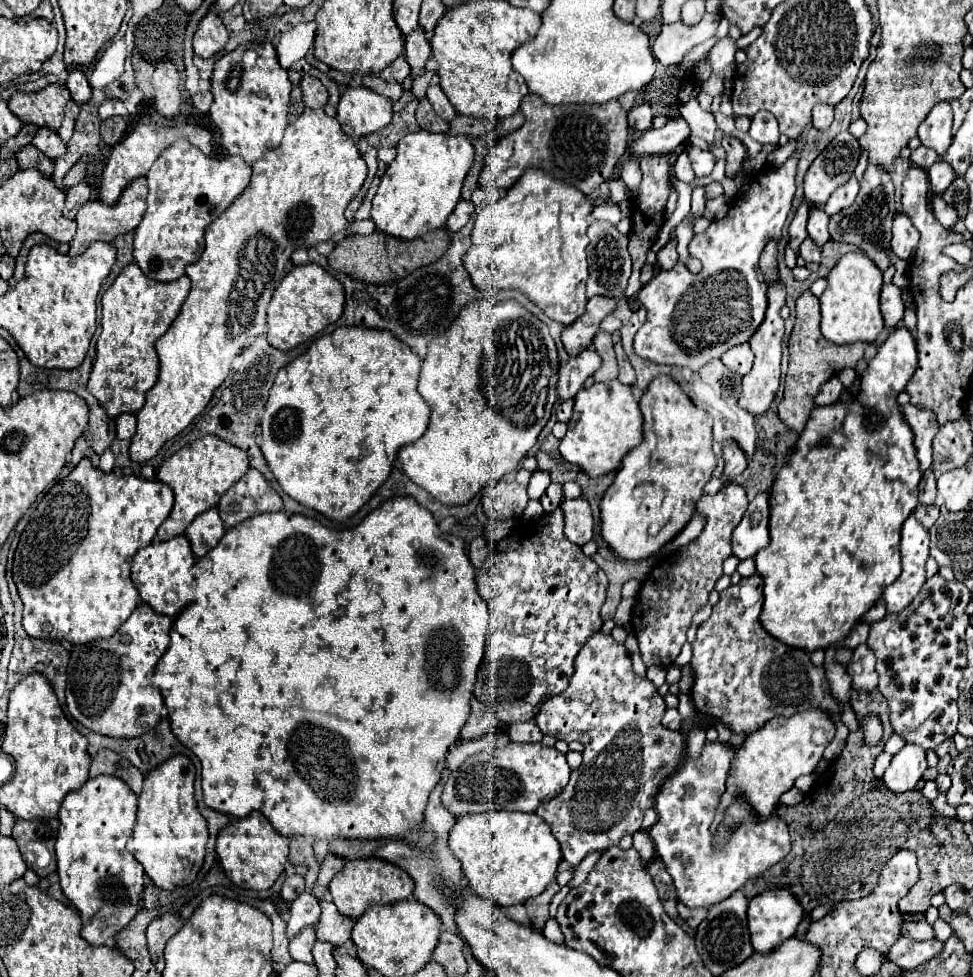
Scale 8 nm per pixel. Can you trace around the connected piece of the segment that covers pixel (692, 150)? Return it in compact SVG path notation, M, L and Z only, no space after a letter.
M688 145L686 151L688 151L688 155L690 155L694 173L696 173L698 177L708 175L708 173L712 171L712 167L714 167L714 157L712 157L710 151L700 151L700 149L694 147L694 145Z

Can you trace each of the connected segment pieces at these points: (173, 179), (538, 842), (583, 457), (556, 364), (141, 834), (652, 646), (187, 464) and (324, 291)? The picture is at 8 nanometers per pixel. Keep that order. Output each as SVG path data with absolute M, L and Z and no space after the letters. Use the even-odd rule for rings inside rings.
M178 139L160 153L146 179L148 209L134 229L134 259L146 277L168 283L182 277L184 267L202 255L206 225L248 187L252 167L238 155L214 159Z
M488 811L462 815L448 835L448 847L462 863L472 893L492 899L500 907L524 903L540 895L554 881L556 867L562 861L556 837L536 813Z
M618 379L606 381L606 383L594 383L590 389L582 389L574 397L574 415L568 421L568 433L560 441L560 455L572 463L578 465L588 477L596 479L610 471L618 471L622 457L634 449L642 441L642 413L638 409L638 401L634 399L628 385L622 385Z
M484 299L484 301L476 301L470 303L468 307L464 307L464 311L460 311L456 323L452 323L452 327L448 327L448 331L444 331L444 335L438 335L436 339L432 339L432 343L428 345L428 355L424 357L422 363L422 373L420 373L420 383L418 383L418 393L424 397L424 401L430 407L430 425L426 429L426 433L412 445L406 445L398 451L398 459L402 463L404 473L418 483L420 487L424 487L434 499L438 499L444 505L462 505L468 503L482 487L500 481L506 473L514 471L518 467L518 463L522 461L522 457L534 447L538 433L542 431L542 427L546 425L546 421L550 419L552 413L552 405L556 403L556 375L560 369L560 361L558 361L558 351L556 351L556 343L550 337L548 325L542 323L538 317L534 317L534 313L530 313L528 309L524 309L516 299L506 299L506 301L498 301L492 303L492 299Z
M174 755L146 775L144 789L138 797L138 819L134 823L128 849L136 861L142 863L146 875L158 887L168 891L192 883L204 863L208 825L194 801L194 777L196 767L192 761L186 755ZM184 857L190 861L188 867L182 865Z
M734 481L726 483L716 495L702 495L696 503L696 515L706 517L702 533L688 545L680 547L664 563L658 563L642 581L632 611L632 629L646 667L660 665L666 669L680 655L680 649L686 643L686 631L692 625L692 617L708 603L708 593L722 577L722 563L732 555L730 535L744 517L746 507L746 491Z
M206 435L198 441L182 447L172 457L168 457L160 465L156 477L172 487L174 507L172 507L168 519L158 527L156 537L160 541L166 541L166 539L172 539L172 537L184 533L196 515L214 507L218 503L218 499L222 497L222 493L226 493L248 471L248 467L250 467L248 463L250 463L250 459L242 449L220 439L218 435Z
M316 263L296 265L276 287L268 307L268 341L280 351L294 349L320 333L326 325L336 323L344 311L346 293L338 279Z

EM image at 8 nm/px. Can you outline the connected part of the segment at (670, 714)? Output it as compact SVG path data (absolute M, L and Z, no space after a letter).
M666 709L664 717L662 717L662 725L668 729L680 729L680 723L682 723L682 717L680 717L678 709Z

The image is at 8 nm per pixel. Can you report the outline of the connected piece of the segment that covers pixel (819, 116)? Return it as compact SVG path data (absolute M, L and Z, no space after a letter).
M818 103L812 111L812 127L816 129L828 129L834 119L834 107L826 103Z

